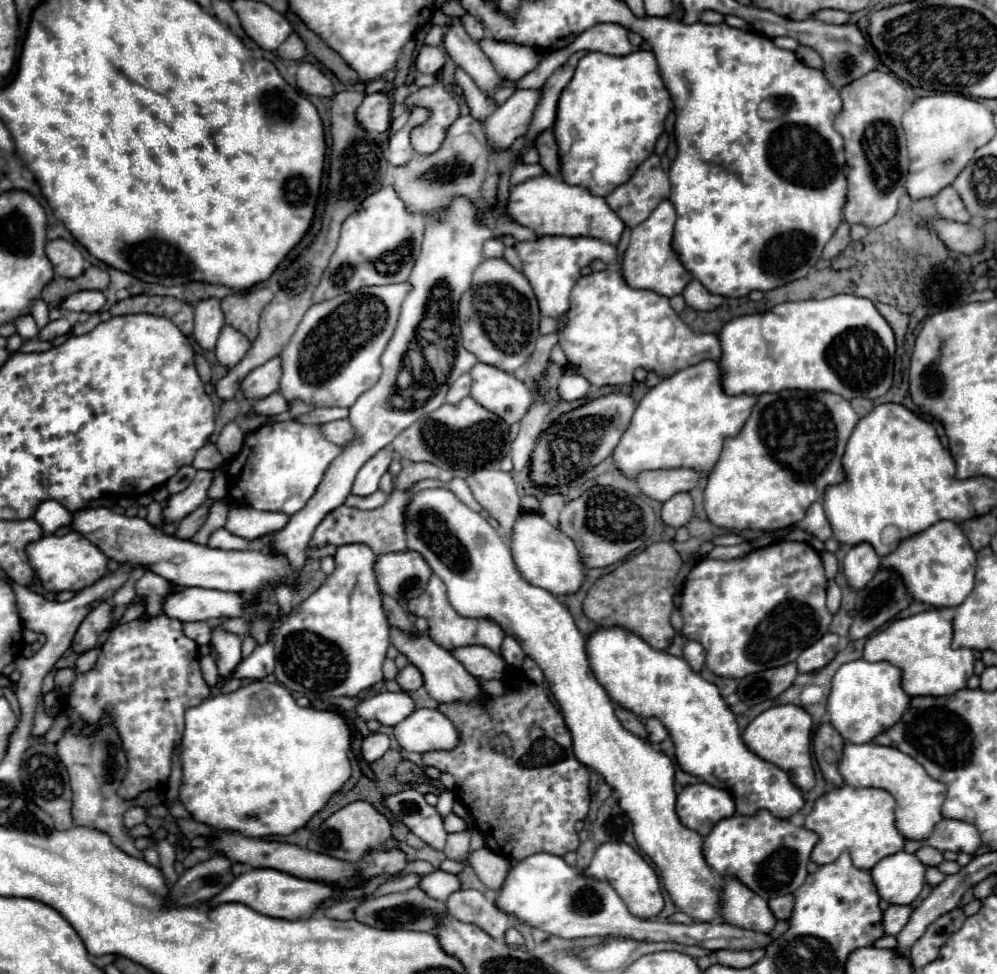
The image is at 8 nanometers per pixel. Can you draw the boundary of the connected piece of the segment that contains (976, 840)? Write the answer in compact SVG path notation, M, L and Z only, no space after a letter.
M942 819L932 835L922 841L906 841L904 851L916 853L920 847L934 847L938 851L956 851L956 853L970 853L974 855L980 847L980 835L978 829L970 823L958 821L958 819Z

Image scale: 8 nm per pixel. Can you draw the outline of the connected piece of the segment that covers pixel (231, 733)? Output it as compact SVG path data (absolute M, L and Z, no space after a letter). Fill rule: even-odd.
M252 681L232 693L204 699L200 705L186 709L180 801L194 821L220 831L240 831L244 837L290 835L304 827L350 779L351 741L349 724L338 711L300 707L284 685Z

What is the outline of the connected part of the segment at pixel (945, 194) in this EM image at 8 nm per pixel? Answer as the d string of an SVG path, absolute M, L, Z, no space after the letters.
M946 187L936 195L936 211L940 217L948 219L948 221L958 221L958 223L968 223L972 217L966 211L960 195L952 189Z

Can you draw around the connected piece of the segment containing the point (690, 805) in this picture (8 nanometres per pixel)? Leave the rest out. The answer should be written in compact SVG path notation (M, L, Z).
M694 783L678 793L676 813L686 827L706 837L718 821L736 813L736 805L726 789L716 789L708 783Z

